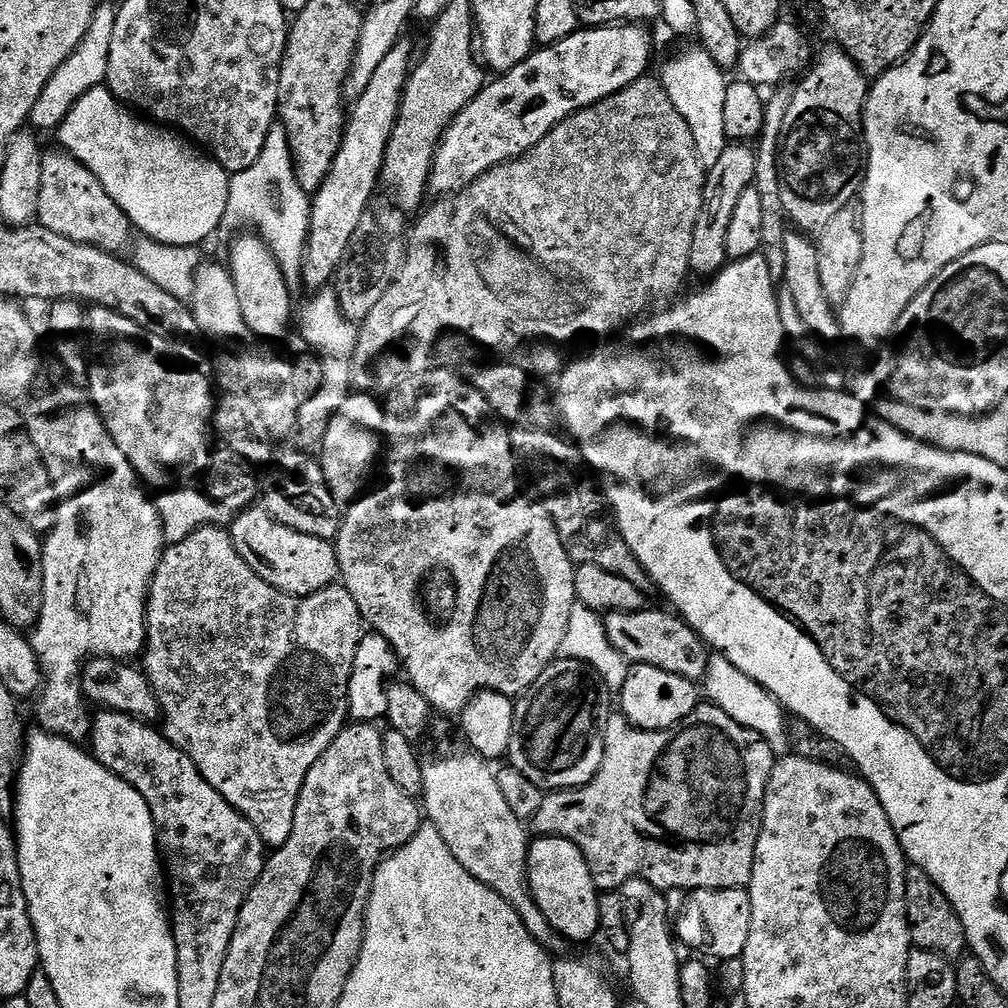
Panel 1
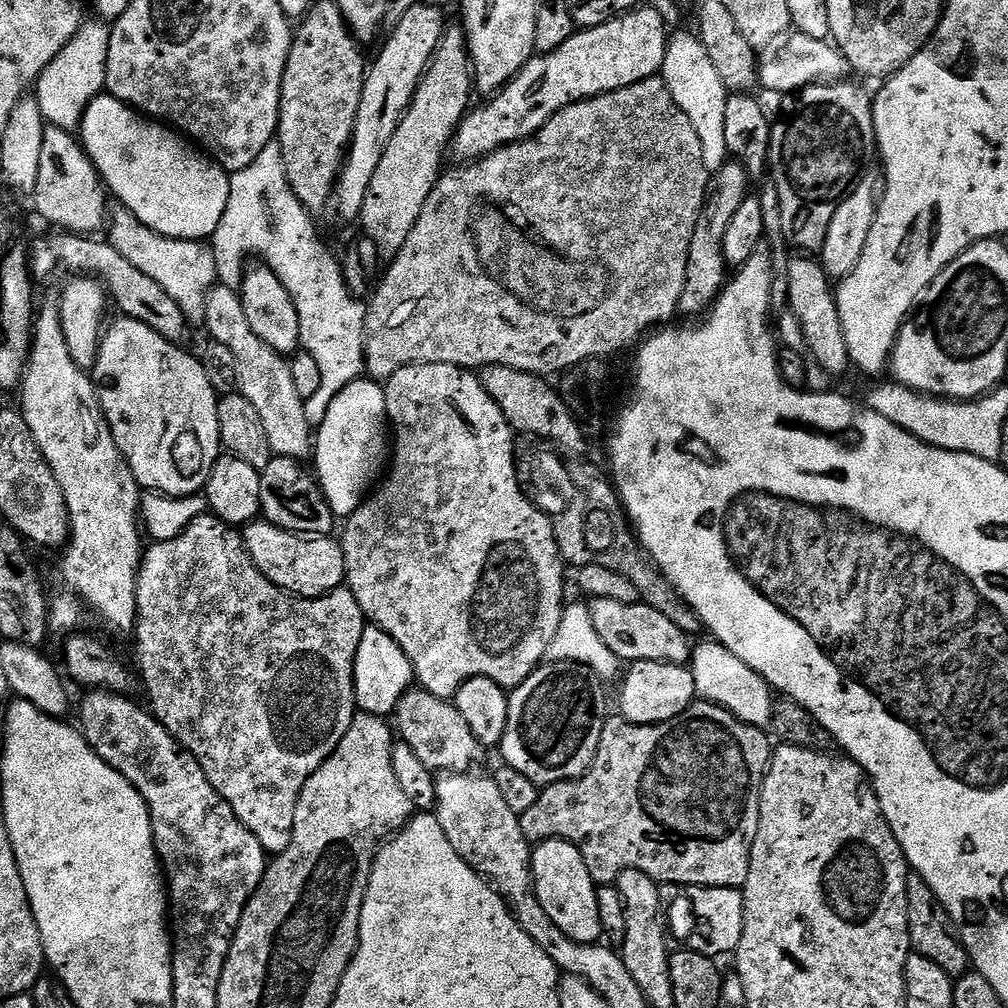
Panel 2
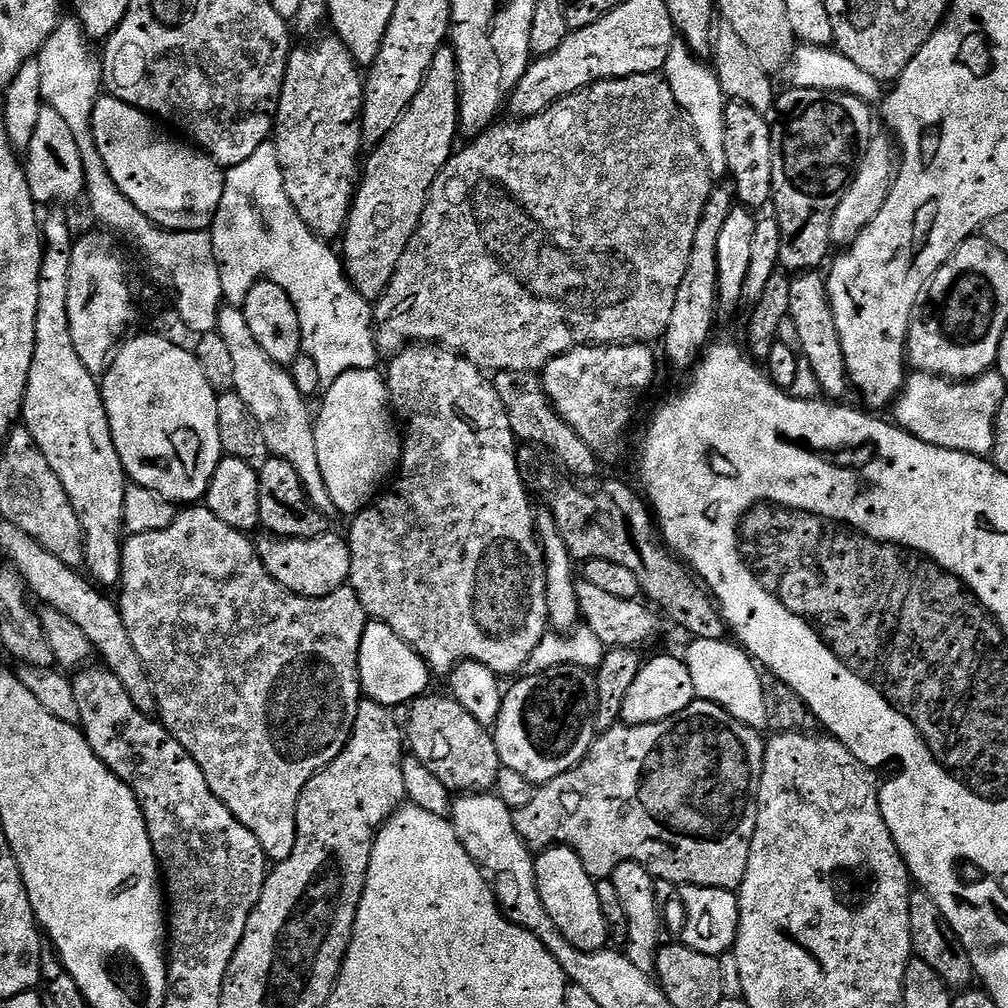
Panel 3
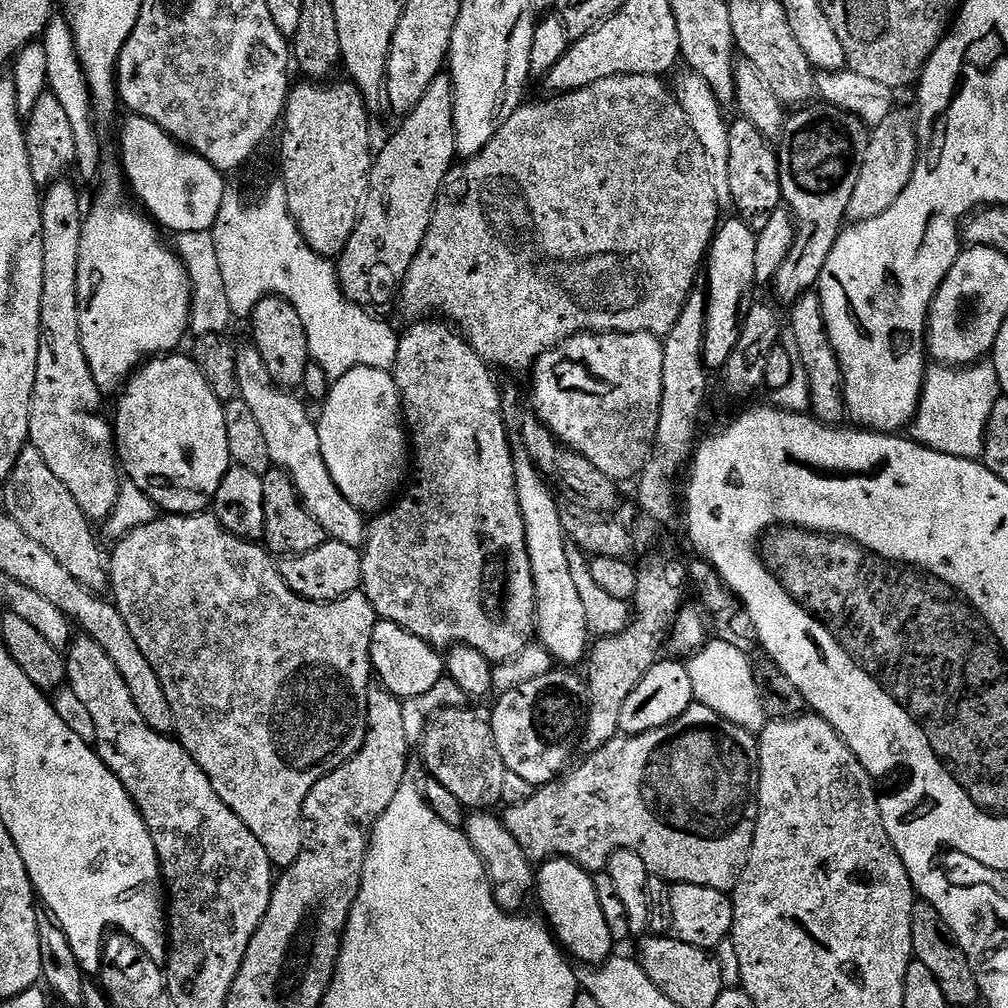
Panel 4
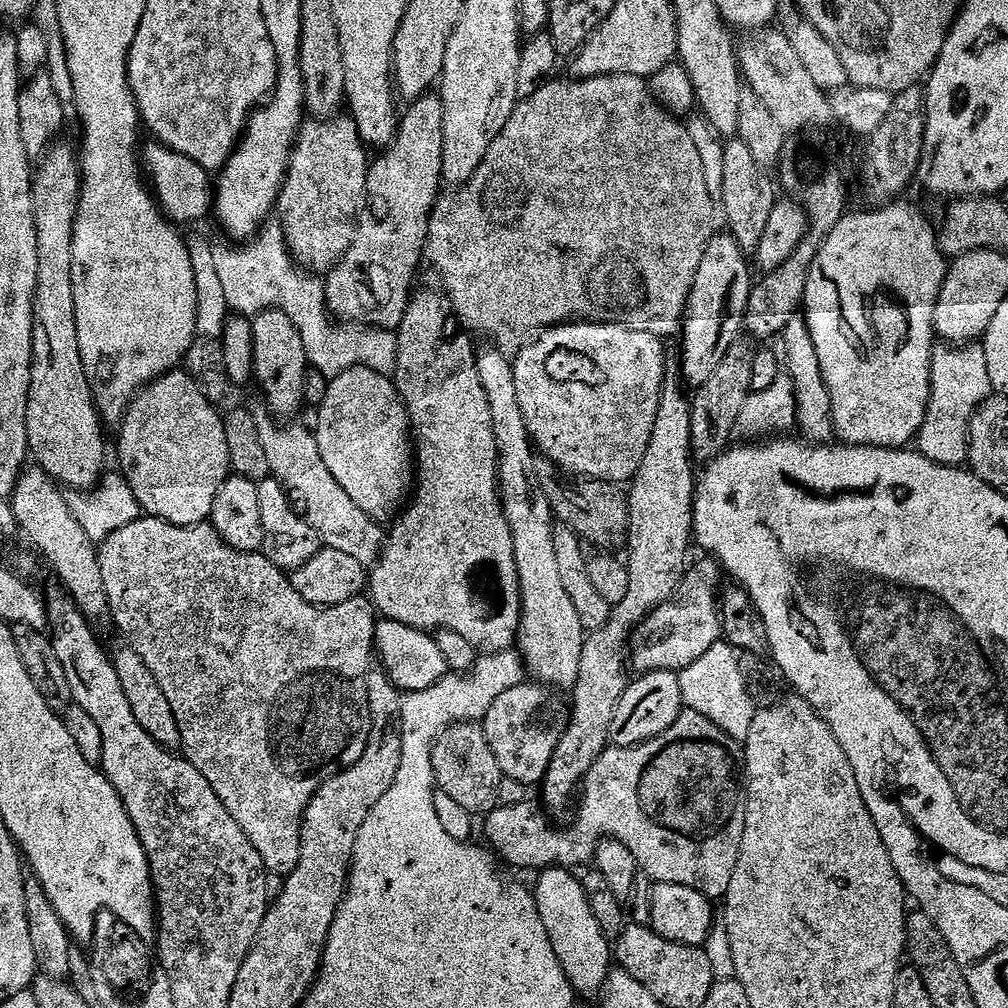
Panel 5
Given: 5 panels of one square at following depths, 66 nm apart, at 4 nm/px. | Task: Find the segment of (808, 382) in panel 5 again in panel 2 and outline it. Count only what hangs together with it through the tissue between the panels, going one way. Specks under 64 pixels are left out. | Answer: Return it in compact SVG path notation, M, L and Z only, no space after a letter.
M800 254L789 262L790 284L787 311L798 318L802 326L802 338L806 338L807 355L815 367L821 368L831 378L844 376L850 369L852 359L846 346L846 334L842 330L842 318L838 314L833 281L824 273L819 259Z

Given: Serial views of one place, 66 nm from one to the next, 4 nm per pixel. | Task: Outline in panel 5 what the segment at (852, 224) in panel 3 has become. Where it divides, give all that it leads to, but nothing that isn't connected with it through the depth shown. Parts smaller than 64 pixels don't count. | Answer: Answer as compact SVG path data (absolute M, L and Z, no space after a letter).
M917 86L892 97L890 111L882 121L882 126L874 130L867 141L868 153L864 156L864 184L868 187L868 196L876 202L892 202L911 180L917 179L920 160L924 149L924 88Z

